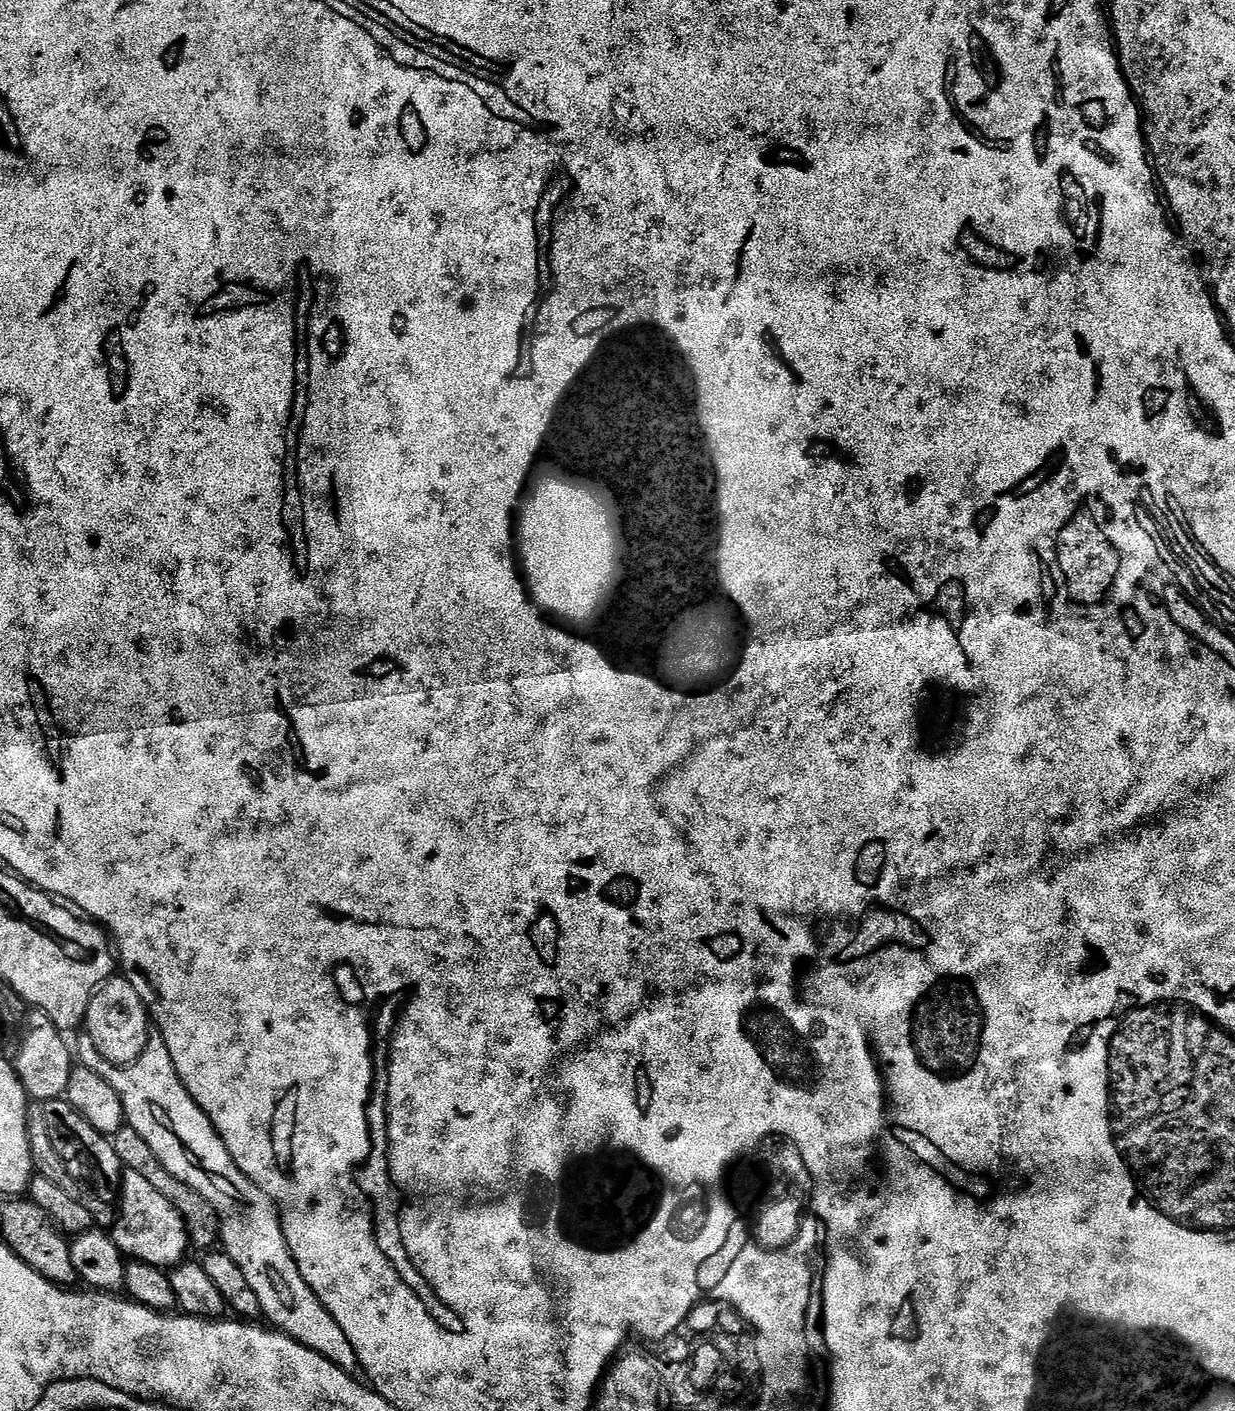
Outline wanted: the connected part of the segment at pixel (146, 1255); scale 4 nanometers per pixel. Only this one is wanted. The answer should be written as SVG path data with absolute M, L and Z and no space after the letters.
M125 1171L120 1181L120 1217L116 1225L110 1228L112 1241L124 1251L125 1257L141 1260L150 1266L158 1266L165 1270L171 1270L177 1264L185 1263L188 1252L188 1228L189 1221L175 1208L142 1174Z

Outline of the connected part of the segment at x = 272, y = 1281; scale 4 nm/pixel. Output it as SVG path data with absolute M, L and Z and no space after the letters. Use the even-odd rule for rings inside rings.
M153 1031L148 1038L145 1052L133 1064L124 1067L108 1064L106 1058L90 1043L84 1042L83 1044L80 1048L81 1054L84 1055L83 1067L102 1074L106 1078L106 1082L110 1082L110 1086L114 1086L114 1090L118 1090L124 1106L127 1127L138 1130L138 1134L142 1134L142 1138L146 1138L146 1144L150 1146L150 1150L154 1150L161 1166L174 1178L186 1182L186 1186L194 1189L216 1213L220 1236L224 1239L223 1251L228 1252L230 1258L234 1258L234 1262L238 1262L242 1274L246 1274L254 1294L258 1294L261 1313L265 1317L268 1315L273 1320L271 1323L279 1331L294 1338L302 1346L322 1354L322 1358L334 1362L339 1368L355 1369L357 1362L354 1346L350 1346L350 1338L346 1338L342 1326L338 1326L338 1322L328 1313L326 1306L314 1294L314 1290L310 1290L306 1278L302 1278L292 1257L290 1246L284 1237L284 1226L276 1204L257 1184L250 1182L246 1178L246 1174L242 1174L242 1170L234 1162L230 1150L226 1150L222 1138L217 1134L216 1127L210 1122L208 1115L194 1102L194 1098L186 1090L182 1078L178 1078L178 1070L174 1070L170 1050L166 1050L166 1042L162 1038L162 1034Z

